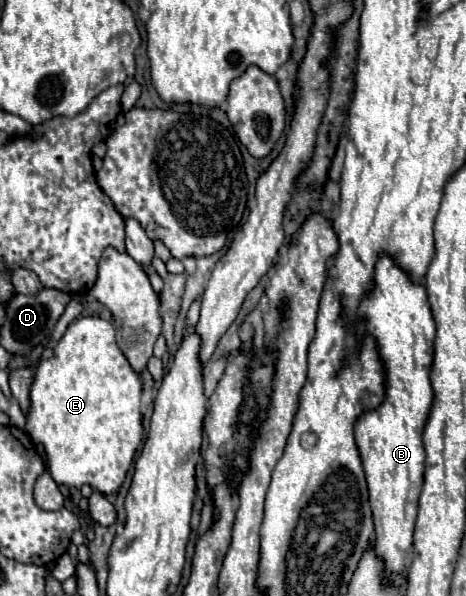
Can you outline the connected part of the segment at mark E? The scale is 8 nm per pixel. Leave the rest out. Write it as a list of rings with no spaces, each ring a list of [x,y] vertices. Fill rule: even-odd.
[[[93,316],[73,320],[59,340],[59,346],[55,346],[55,356],[39,360],[29,398],[31,406],[27,412],[25,432],[33,444],[43,444],[53,480],[73,488],[89,484],[103,494],[117,492],[133,462],[133,454],[141,444],[143,426],[139,410],[141,378],[123,358],[123,352],[115,342],[113,324]]]

